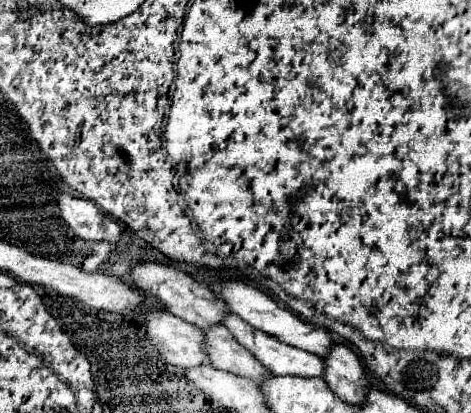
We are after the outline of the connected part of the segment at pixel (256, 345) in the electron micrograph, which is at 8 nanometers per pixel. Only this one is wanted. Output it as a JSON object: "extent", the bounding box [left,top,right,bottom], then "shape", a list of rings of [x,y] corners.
{"extent":[221,313,323,377],"shape":[[[227,313],[221,323],[223,323],[223,325],[233,333],[233,337],[235,337],[245,349],[249,349],[249,351],[257,357],[257,361],[259,361],[263,367],[267,367],[269,371],[273,371],[273,373],[277,373],[277,375],[321,377],[321,373],[323,373],[323,361],[321,361],[321,357],[317,357],[317,355],[313,355],[313,353],[307,353],[307,351],[301,351],[301,349],[297,349],[297,347],[289,347],[289,345],[281,343],[279,339],[273,339],[271,335],[265,335],[263,331],[257,331],[257,329],[249,327],[249,325],[247,325],[239,315],[235,315],[235,313]]]}

